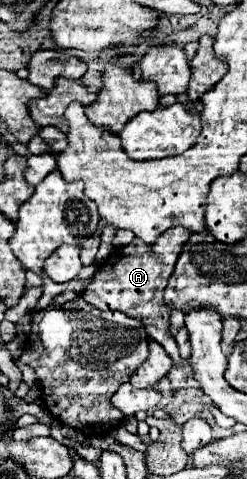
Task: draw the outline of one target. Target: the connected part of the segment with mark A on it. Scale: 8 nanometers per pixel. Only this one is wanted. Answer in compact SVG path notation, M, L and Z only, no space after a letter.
M171 227L163 235L157 237L155 243L147 245L141 239L133 239L127 247L117 247L111 251L111 255L101 263L97 269L93 281L89 287L81 293L81 297L91 303L93 307L107 311L123 311L125 315L139 319L145 325L145 331L149 333L151 339L155 339L167 355L171 353L171 359L175 365L181 365L183 359L179 357L179 347L175 343L169 343L171 333L169 333L169 317L171 317L171 307L163 299L163 291L167 287L167 279L173 271L175 259L179 257L179 251L187 239L187 229L183 227Z

